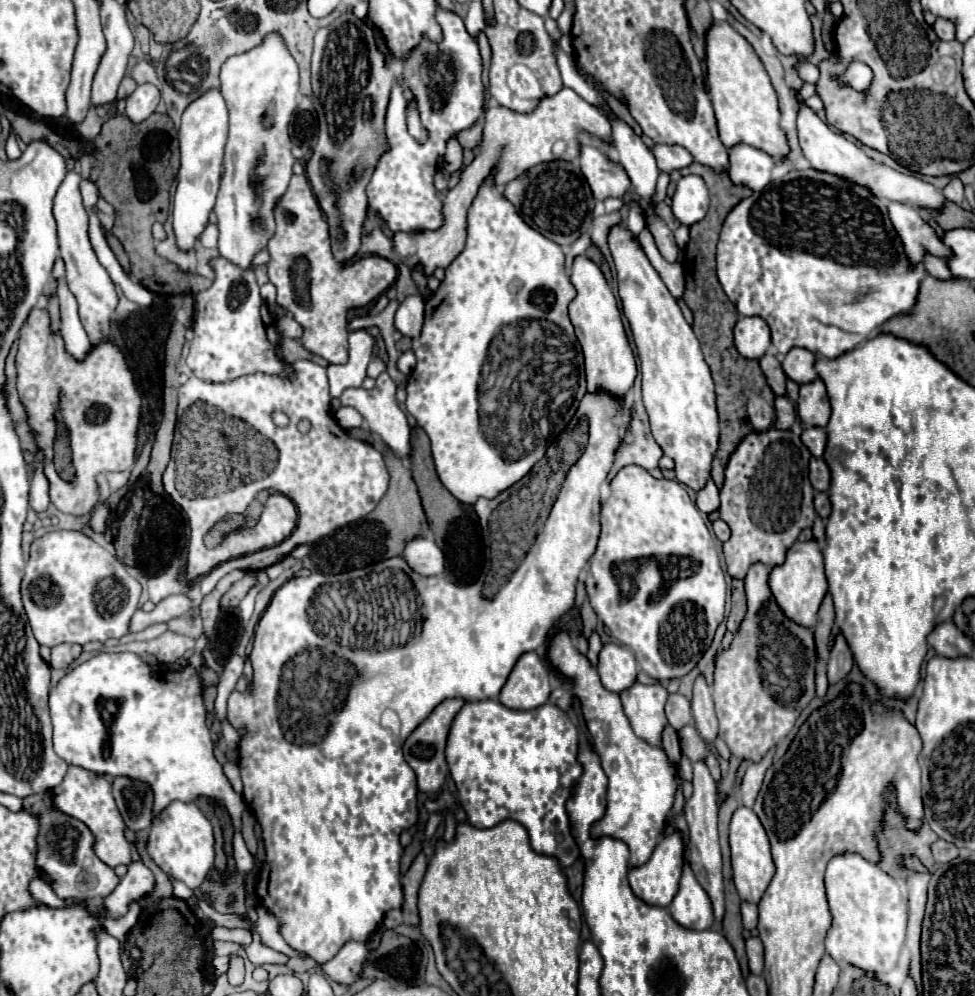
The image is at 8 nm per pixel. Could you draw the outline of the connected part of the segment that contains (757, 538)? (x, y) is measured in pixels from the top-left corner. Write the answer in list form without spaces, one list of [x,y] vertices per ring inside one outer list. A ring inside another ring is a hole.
[[[767,429],[747,435],[731,453],[725,465],[725,481],[719,491],[721,519],[731,527],[731,539],[723,543],[727,573],[733,579],[745,579],[751,565],[763,563],[767,569],[783,565],[787,543],[793,545],[801,529],[811,527],[815,519],[813,487],[809,483],[811,453],[793,431]]]

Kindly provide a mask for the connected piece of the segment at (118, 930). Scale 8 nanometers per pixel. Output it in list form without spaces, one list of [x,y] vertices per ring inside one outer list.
[[[133,901],[133,903],[129,905],[129,911],[127,911],[125,915],[121,915],[121,917],[117,917],[117,919],[111,919],[111,925],[107,925],[107,933],[113,935],[113,937],[117,937],[119,941],[123,941],[125,935],[127,935],[127,931],[137,923],[139,911],[141,911],[139,903]]]

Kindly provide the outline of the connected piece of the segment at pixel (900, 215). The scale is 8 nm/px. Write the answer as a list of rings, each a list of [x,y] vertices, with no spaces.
[[[893,201],[889,203],[889,217],[899,237],[903,239],[905,251],[913,263],[919,263],[925,251],[937,257],[949,255],[949,249],[941,243],[941,239],[933,233],[933,229],[925,223],[925,219],[919,215],[915,207]]]

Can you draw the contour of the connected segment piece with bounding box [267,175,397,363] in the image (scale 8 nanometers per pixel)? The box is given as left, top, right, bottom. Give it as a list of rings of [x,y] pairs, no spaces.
[[[293,175],[287,193],[275,209],[277,231],[269,241],[271,255],[269,281],[277,287],[277,303],[289,309],[303,327],[303,345],[331,363],[345,363],[347,345],[347,309],[363,307],[381,297],[397,277],[397,267],[377,255],[361,257],[347,265],[337,265],[331,255],[327,221],[311,191],[305,175]]]

